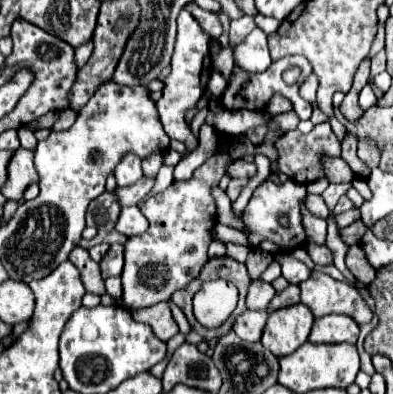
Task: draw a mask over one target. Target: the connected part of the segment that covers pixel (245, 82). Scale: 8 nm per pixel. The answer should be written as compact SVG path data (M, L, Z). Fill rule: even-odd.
M284 56L284 58L280 58L280 60L274 60L274 62L270 64L270 68L266 68L266 70L260 72L260 74L250 74L250 72L244 72L242 68L234 66L234 70L232 70L232 74L230 74L230 80L228 80L228 86L226 86L224 94L222 94L222 106L224 106L226 110L232 110L232 108L264 110L264 108L268 106L272 94L280 92L280 94L284 94L286 98L290 98L290 102L292 102L296 114L300 116L300 120L308 120L310 114L312 114L312 104L300 96L300 86L306 82L306 78L308 78L310 74L312 74L312 66L308 64L308 60L306 60L304 56ZM292 64L296 64L296 66L302 68L302 76L300 76L300 80L298 80L296 84L288 86L288 84L284 84L284 80L282 80L282 72L284 72L288 66L292 66ZM240 98L244 100L244 104L240 104Z

